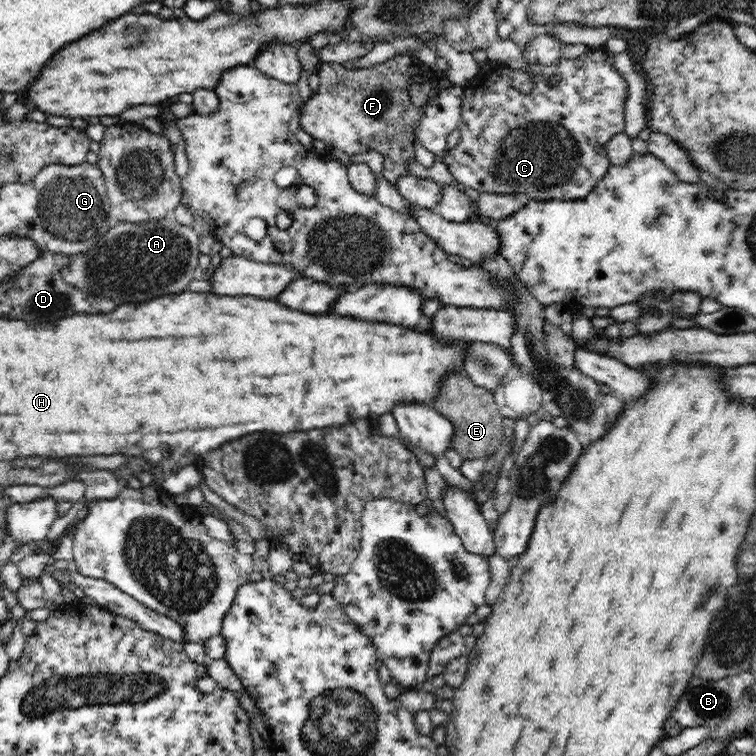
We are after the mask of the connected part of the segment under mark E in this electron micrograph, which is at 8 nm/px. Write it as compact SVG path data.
M452 374L446 376L441 385L440 394L431 408L436 409L450 422L454 423L456 434L452 438L452 446L465 460L484 460L498 450L503 438L503 419L494 402L493 392L474 384L468 376Z

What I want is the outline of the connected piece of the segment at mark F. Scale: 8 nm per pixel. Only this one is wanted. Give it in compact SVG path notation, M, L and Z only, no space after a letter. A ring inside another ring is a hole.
M410 54L395 55L382 64L357 70L347 69L337 63L321 63L317 73L320 78L319 88L298 110L300 126L313 139L324 141L331 150L343 150L347 155L380 152L384 157L382 174L394 184L398 181L398 176L406 174L408 160L416 160L414 140L422 110L412 104L408 88L412 84L422 84L428 80L436 87L443 76L440 71L441 69L437 71L433 66L424 65Z

